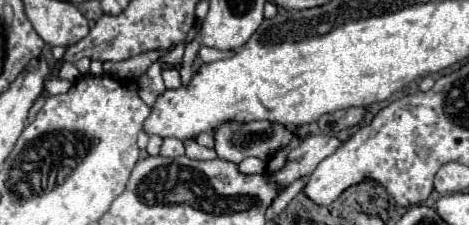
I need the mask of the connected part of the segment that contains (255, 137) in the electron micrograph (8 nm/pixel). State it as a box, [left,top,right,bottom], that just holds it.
[213,122,295,164]

